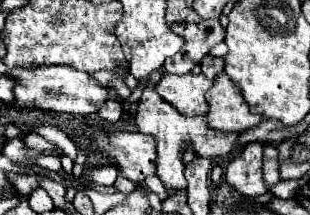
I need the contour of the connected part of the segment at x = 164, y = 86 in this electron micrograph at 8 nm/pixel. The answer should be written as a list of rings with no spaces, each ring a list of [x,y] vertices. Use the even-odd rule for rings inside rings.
[[[202,73],[200,75],[164,75],[160,83],[154,87],[156,93],[170,105],[174,105],[182,115],[206,115],[208,103],[204,93],[212,87]]]

